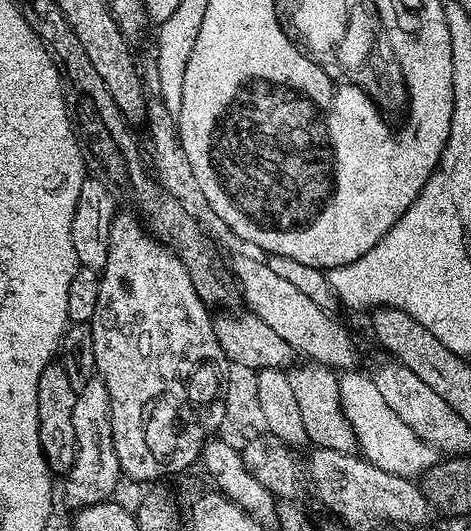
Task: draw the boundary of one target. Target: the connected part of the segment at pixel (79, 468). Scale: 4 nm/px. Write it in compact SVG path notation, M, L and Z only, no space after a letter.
M94 376L82 388L76 392L74 400L74 432L76 433L76 459L69 468L64 482L64 498L72 505L72 508L81 506L93 506L99 502L109 501L116 490L116 485L122 482L120 465L118 464L118 452L114 452L114 436L110 424L110 392L106 390L106 384Z

